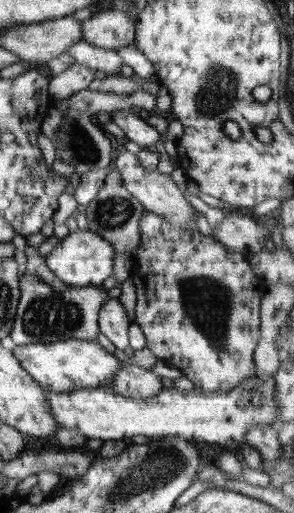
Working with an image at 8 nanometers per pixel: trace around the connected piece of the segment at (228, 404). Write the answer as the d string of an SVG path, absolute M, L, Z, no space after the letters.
M254 375L245 379L238 387L227 392L207 392L192 390L186 394L176 388L164 388L158 395L148 399L131 398L111 390L110 386L82 388L76 391L58 393L45 390L47 405L53 418L64 429L76 429L88 439L101 440L144 440L176 436L192 441L217 443L224 449L237 449L244 444L246 432L254 425L263 423L275 426L277 421L277 399L275 399L274 375Z

